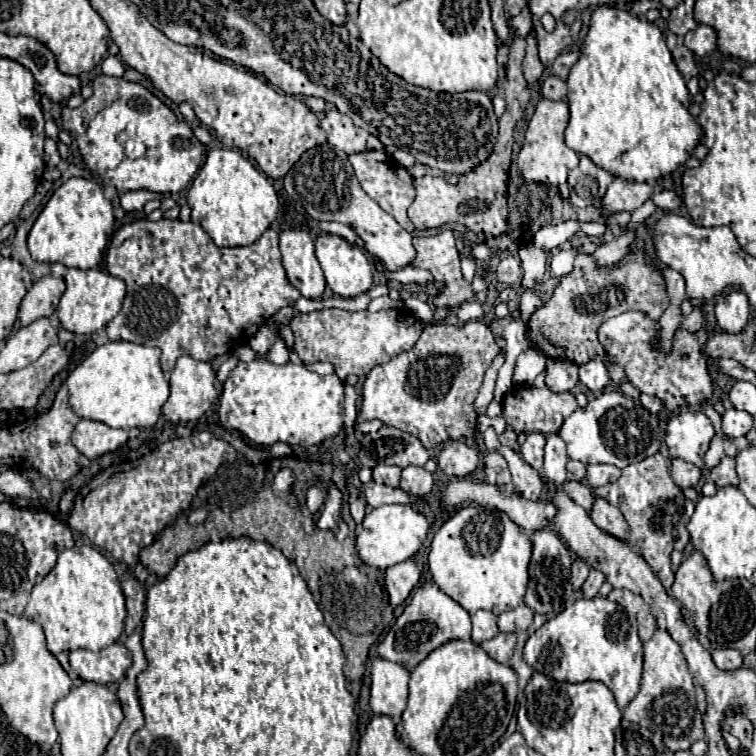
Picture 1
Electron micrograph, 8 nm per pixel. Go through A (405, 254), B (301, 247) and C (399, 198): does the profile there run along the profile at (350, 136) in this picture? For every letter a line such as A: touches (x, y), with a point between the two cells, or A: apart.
A: touches (337, 149)
B: apart
C: touches (358, 152)

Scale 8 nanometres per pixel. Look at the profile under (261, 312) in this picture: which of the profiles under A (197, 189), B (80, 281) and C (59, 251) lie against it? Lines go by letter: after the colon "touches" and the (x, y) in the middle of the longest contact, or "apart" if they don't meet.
A: touches (225, 246)
B: touches (124, 296)
C: touches (107, 245)

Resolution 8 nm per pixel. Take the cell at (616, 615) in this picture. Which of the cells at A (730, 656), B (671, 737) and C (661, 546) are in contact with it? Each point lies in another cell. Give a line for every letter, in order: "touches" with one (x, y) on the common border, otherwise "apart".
A: apart
B: touches (641, 678)
C: apart

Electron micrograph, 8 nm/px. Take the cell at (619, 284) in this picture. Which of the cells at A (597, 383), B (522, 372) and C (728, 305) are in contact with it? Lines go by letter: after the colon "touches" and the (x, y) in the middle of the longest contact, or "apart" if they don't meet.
A: touches (590, 359)
B: touches (540, 349)
C: apart

